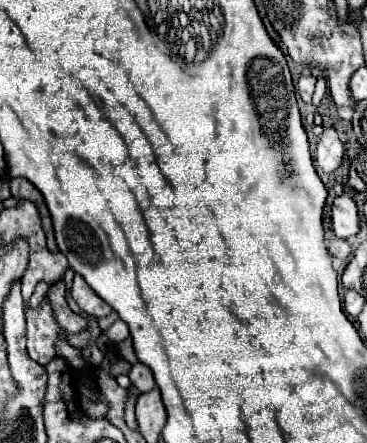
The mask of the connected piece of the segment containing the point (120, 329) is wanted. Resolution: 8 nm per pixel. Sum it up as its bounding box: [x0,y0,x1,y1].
[105,320,129,342]

